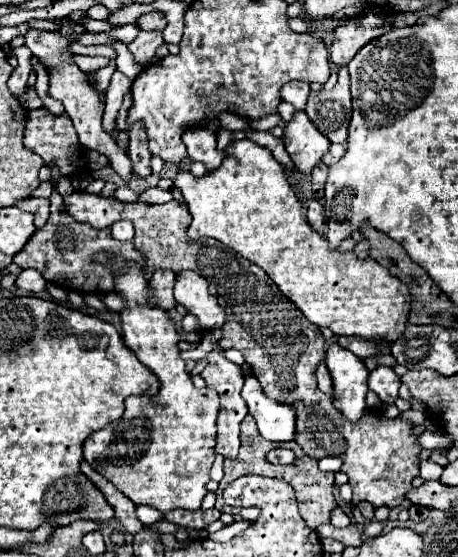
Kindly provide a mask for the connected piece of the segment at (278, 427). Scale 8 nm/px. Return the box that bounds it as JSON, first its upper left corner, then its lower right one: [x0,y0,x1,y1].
[242,375,294,443]

